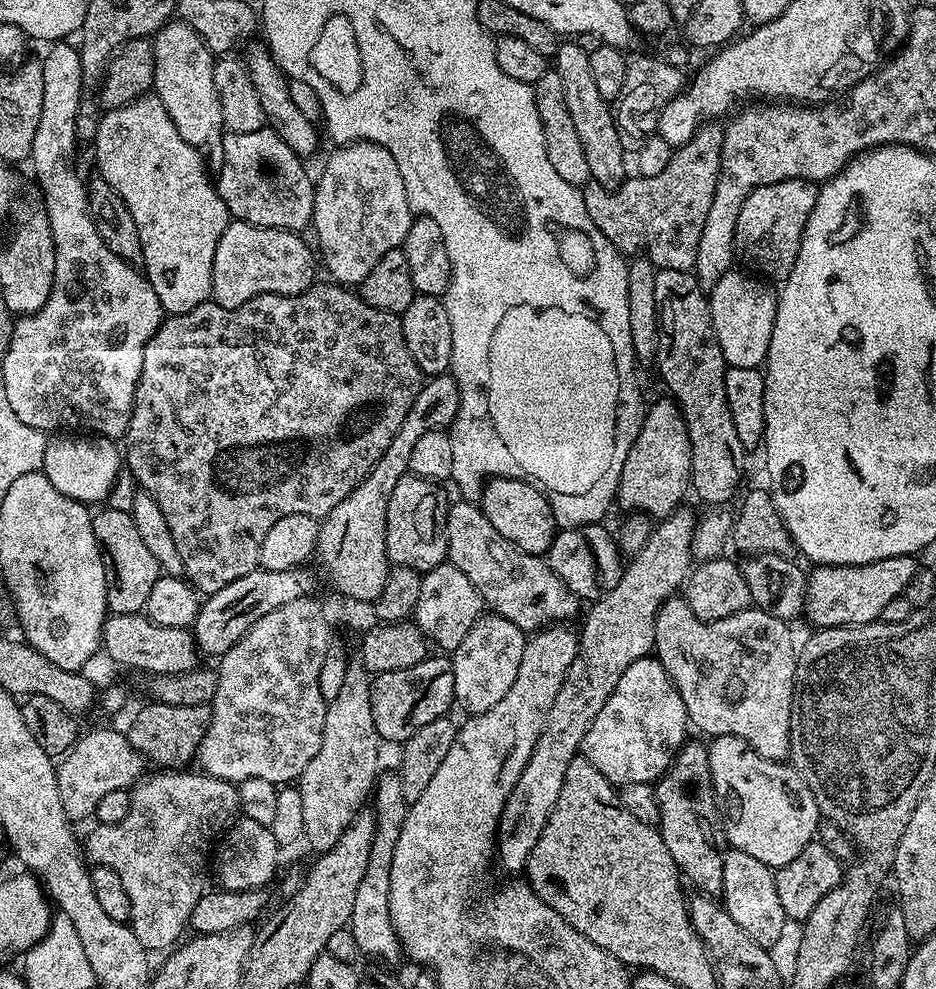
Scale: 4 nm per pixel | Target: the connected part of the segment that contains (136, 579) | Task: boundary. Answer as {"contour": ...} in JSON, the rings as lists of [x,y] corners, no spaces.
{"contour":[[[101,507],[93,515],[92,526],[94,538],[103,552],[108,570],[108,611],[112,614],[130,614],[135,616],[143,613],[146,598],[154,582],[162,575],[158,562],[154,562],[154,554],[142,543],[138,530],[134,527],[131,512]]]}

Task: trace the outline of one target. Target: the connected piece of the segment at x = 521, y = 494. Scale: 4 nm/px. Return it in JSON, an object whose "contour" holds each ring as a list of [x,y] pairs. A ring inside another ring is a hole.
{"contour":[[[498,476],[485,483],[478,503],[483,508],[486,518],[490,518],[490,526],[502,534],[520,552],[531,556],[544,556],[552,539],[556,537],[558,525],[552,517],[552,505],[548,497],[534,484],[527,484],[523,478],[506,478]]]}

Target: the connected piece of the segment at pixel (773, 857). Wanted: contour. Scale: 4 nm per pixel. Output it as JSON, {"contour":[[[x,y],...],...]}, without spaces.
{"contour":[[[713,736],[707,750],[708,773],[722,821],[723,839],[773,870],[794,862],[805,846],[813,843],[812,835],[822,824],[806,782],[802,782],[791,763],[762,758],[737,736]]]}

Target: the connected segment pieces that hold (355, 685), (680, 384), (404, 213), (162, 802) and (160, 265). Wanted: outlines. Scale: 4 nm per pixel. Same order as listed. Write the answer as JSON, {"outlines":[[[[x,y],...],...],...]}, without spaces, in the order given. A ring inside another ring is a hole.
{"outlines":[[[[359,662],[349,663],[346,678],[338,698],[327,703],[322,746],[310,766],[302,770],[298,787],[302,794],[303,839],[313,848],[313,853],[328,852],[342,838],[346,826],[365,807],[374,790],[380,764],[382,741],[374,726],[374,710],[370,706],[372,680],[370,673]]],[[[661,268],[654,278],[654,302],[658,310],[658,346],[655,371],[660,371],[671,399],[680,405],[686,422],[692,455],[691,491],[708,506],[722,506],[736,492],[744,476],[746,449],[738,442],[730,406],[726,406],[724,355],[714,334],[712,315],[705,289],[691,271]]],[[[358,140],[335,150],[337,152],[325,162],[324,169],[320,172],[320,180],[318,176],[314,184],[316,193],[310,228],[311,231],[316,231],[315,243],[318,245],[323,267],[325,264],[332,275],[329,277],[341,286],[358,286],[364,281],[366,274],[370,274],[370,270],[378,266],[383,256],[403,245],[406,234],[410,234],[414,213],[406,198],[402,174],[398,174],[398,162],[390,158],[390,150],[369,140]]],[[[160,770],[157,771],[157,776],[151,776],[151,774],[145,775],[143,779],[131,789],[130,810],[126,814],[126,818],[122,818],[122,822],[118,822],[117,824],[96,824],[95,827],[93,827],[93,832],[90,833],[88,837],[83,837],[82,840],[83,851],[93,865],[114,870],[114,874],[118,874],[118,878],[122,878],[122,886],[126,890],[126,894],[130,894],[130,914],[132,915],[130,927],[133,934],[138,938],[138,942],[142,942],[144,949],[152,954],[160,951],[163,953],[165,950],[171,949],[173,945],[185,935],[185,933],[183,934],[184,928],[186,932],[192,919],[194,906],[198,906],[198,898],[202,898],[206,891],[206,885],[204,885],[204,863],[206,863],[207,860],[209,863],[210,849],[213,847],[214,841],[233,823],[240,803],[240,799],[236,793],[237,785],[233,783],[233,781],[214,778],[213,776],[205,776],[204,773],[199,770],[193,770],[193,772],[188,771],[192,770]]],[[[154,94],[139,96],[137,100],[128,103],[128,140],[124,140],[124,142],[126,142],[124,144],[124,156],[108,156],[108,166],[112,166],[110,186],[114,186],[114,190],[118,190],[118,192],[124,192],[124,196],[128,196],[126,206],[130,209],[135,224],[138,225],[138,238],[142,238],[142,254],[144,255],[142,268],[150,286],[154,286],[154,294],[158,298],[161,308],[168,314],[189,312],[194,310],[194,306],[205,303],[212,295],[214,250],[218,250],[218,242],[230,223],[228,207],[226,202],[222,202],[219,192],[216,191],[215,183],[211,179],[208,181],[208,172],[204,169],[203,158],[200,157],[203,156],[201,149],[190,146],[190,142],[186,142],[186,138],[182,138],[182,134],[178,134],[178,126],[174,126],[166,106],[162,106],[162,102]]]]}

